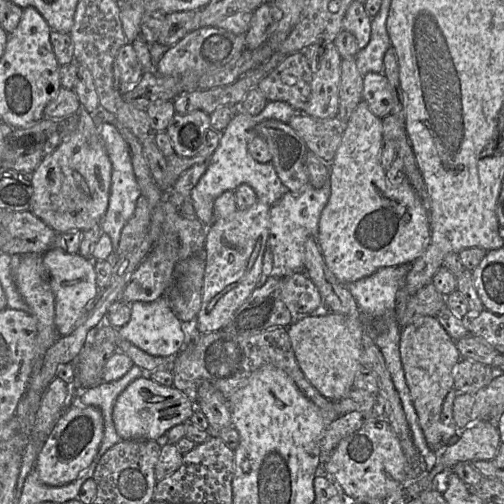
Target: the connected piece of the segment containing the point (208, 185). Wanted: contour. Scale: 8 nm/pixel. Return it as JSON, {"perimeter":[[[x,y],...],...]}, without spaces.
{"perimeter":[[[268,101],[260,114],[252,116],[238,110],[227,127],[222,131],[220,142],[214,151],[205,173],[192,189],[190,199],[198,220],[205,226],[214,222],[213,205],[217,197],[225,191],[234,191],[241,184],[248,184],[255,191],[260,202],[274,205],[288,191],[279,179],[272,163],[259,163],[248,152],[248,143],[257,136],[256,126],[264,120],[278,120],[288,124],[297,113],[289,104]]]}

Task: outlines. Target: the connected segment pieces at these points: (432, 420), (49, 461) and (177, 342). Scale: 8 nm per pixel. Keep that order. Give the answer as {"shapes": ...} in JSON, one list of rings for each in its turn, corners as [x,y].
{"shapes":[[[[423,316],[402,328],[400,339],[400,357],[406,383],[419,418],[420,426],[423,430],[427,444],[431,450],[435,452],[444,446],[442,444],[442,437],[440,434],[442,405],[448,392],[454,388],[454,369],[456,364],[461,360],[461,355],[457,348],[456,341],[454,341],[446,332],[437,317]]],[[[81,403],[68,407],[45,439],[36,459],[39,479],[49,486],[63,486],[77,479],[92,463],[103,439],[103,418],[98,408]]],[[[161,297],[154,302],[134,302],[130,306],[130,320],[118,329],[119,336],[151,356],[175,357],[183,347],[184,331],[167,298]]]]}

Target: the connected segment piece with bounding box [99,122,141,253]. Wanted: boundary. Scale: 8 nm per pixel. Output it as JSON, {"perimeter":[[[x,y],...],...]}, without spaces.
{"perimeter":[[[99,122],[99,136],[112,165],[109,202],[107,210],[100,221],[100,226],[102,232],[110,237],[115,253],[120,241],[121,231],[135,212],[136,203],[141,195],[141,190],[133,172],[128,146],[117,128],[110,122]]]}

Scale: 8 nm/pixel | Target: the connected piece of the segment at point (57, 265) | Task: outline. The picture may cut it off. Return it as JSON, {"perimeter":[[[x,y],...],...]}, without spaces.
{"perimeter":[[[52,248],[43,254],[43,263],[50,275],[50,284],[55,297],[55,325],[60,336],[69,335],[82,318],[87,305],[98,295],[93,260],[79,253],[69,254]]]}

